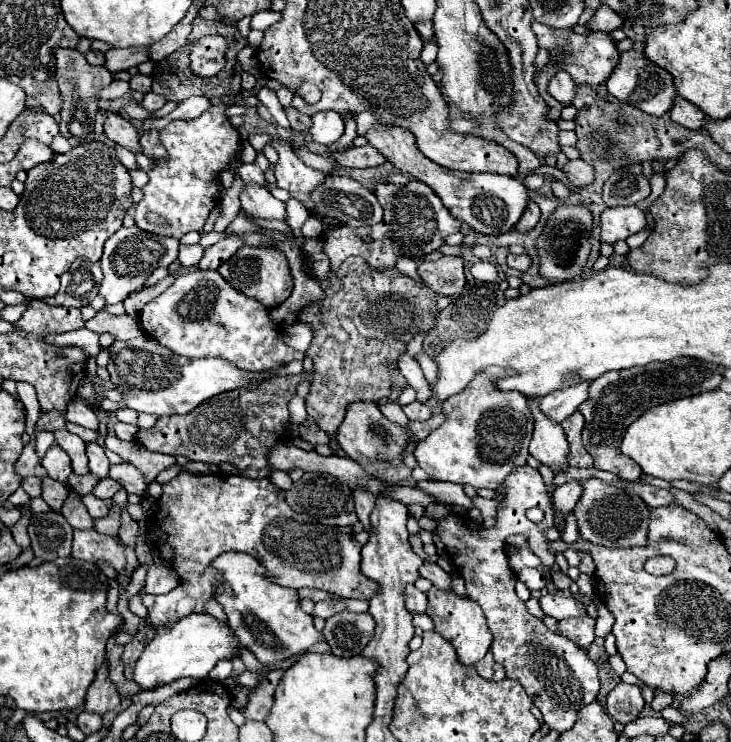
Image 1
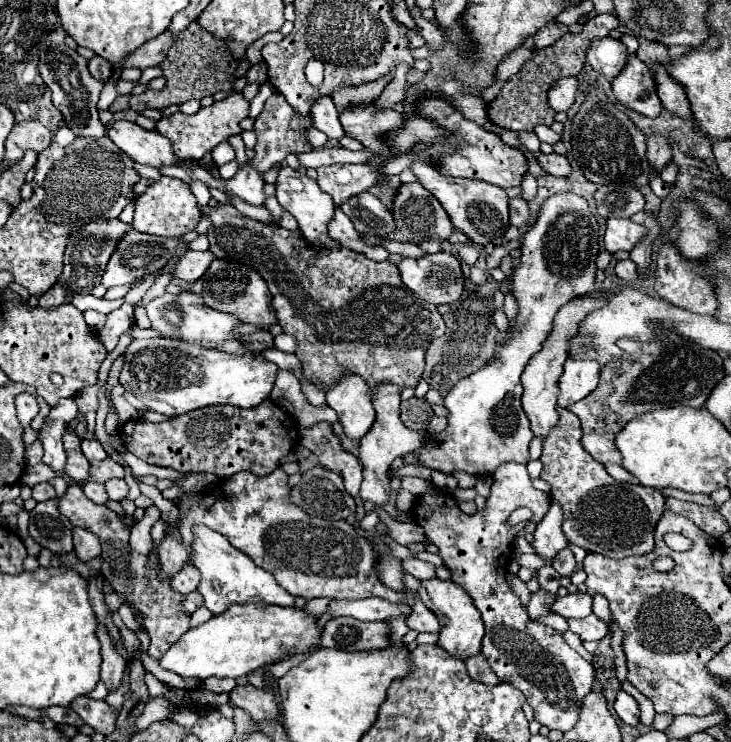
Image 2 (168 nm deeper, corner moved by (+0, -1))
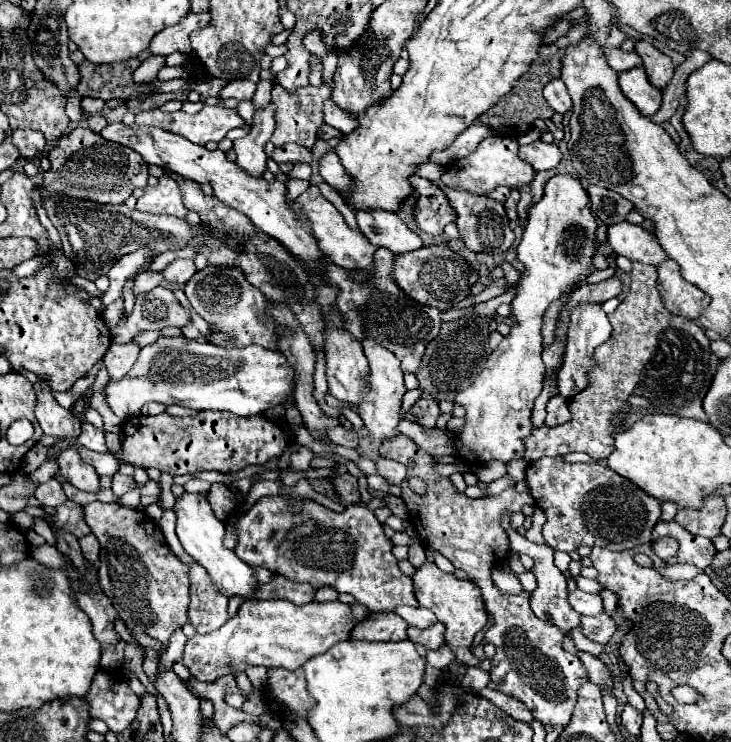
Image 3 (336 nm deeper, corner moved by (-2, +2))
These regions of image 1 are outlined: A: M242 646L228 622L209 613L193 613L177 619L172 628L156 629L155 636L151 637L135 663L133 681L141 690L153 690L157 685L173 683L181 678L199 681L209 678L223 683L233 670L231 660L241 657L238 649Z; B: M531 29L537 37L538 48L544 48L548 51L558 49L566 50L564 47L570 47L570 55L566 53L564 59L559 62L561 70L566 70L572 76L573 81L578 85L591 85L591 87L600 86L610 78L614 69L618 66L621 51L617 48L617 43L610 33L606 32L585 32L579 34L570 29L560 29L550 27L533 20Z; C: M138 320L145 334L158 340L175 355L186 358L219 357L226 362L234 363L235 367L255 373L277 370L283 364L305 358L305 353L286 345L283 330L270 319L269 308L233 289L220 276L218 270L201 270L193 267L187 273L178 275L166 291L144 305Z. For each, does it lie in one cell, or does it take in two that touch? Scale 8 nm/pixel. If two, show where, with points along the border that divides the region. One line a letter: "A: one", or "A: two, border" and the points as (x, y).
A: two, border (230, 660), (224, 658), (220, 660), (207, 673), (208, 677)
B: one
C: one

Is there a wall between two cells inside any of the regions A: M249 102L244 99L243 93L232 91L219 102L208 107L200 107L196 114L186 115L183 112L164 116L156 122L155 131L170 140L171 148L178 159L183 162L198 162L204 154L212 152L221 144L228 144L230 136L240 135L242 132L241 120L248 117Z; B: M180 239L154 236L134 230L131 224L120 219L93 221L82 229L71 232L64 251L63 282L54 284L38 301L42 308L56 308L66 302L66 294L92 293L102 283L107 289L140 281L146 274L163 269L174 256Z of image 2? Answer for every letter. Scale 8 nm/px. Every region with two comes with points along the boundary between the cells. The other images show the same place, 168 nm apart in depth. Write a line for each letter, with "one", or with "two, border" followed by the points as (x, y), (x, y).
A: one
B: two, border (132, 229), (128, 229), (113, 246), (114, 249), (105, 263), (101, 282)

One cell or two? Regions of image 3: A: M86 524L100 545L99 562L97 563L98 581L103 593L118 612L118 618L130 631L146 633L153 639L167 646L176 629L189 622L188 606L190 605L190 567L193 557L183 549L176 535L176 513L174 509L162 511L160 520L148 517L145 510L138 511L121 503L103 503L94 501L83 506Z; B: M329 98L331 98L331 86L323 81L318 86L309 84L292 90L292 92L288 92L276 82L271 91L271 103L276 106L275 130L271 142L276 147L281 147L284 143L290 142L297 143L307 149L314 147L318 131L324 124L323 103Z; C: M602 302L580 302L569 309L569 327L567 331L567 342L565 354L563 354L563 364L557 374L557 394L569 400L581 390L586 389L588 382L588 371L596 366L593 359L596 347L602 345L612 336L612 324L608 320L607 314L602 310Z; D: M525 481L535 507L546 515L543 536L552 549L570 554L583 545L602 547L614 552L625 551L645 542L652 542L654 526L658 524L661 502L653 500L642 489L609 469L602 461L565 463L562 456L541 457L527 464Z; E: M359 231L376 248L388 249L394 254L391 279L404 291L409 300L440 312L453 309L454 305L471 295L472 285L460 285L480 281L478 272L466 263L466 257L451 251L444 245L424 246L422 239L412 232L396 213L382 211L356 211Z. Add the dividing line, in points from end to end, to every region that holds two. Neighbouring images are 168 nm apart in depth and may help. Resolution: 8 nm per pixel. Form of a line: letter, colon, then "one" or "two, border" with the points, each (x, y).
A: two, border (156, 521), (167, 546), (188, 565)
B: one
C: one
D: one
E: two, border (423, 246), (409, 251), (395, 256)

